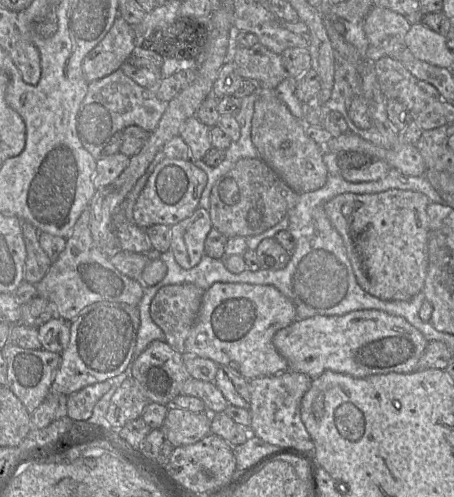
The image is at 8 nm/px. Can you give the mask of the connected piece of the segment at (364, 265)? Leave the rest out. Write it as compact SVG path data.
M389 189L375 194L344 193L325 205L325 212L343 243L360 287L383 301L406 301L422 291L428 268L427 207L430 200L420 192Z

